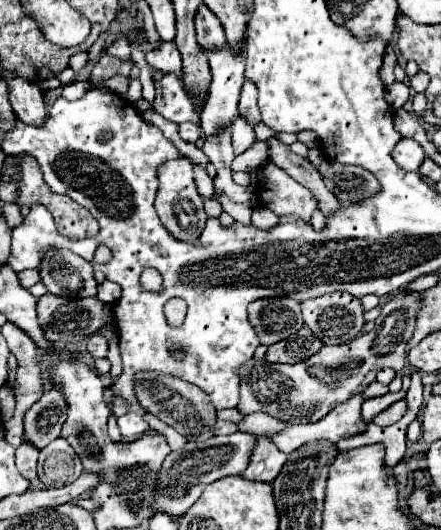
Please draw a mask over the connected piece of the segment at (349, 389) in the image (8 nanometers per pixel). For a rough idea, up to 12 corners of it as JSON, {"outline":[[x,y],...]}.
{"outline":[[420,292],[382,304],[372,332],[298,364],[252,362],[242,414],[318,422],[404,368]]}

